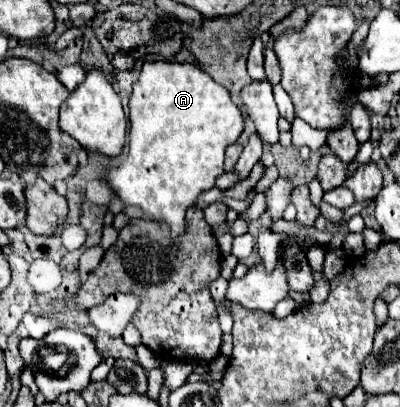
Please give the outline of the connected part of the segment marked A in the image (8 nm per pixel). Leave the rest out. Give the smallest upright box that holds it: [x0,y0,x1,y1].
[108,62,244,240]

